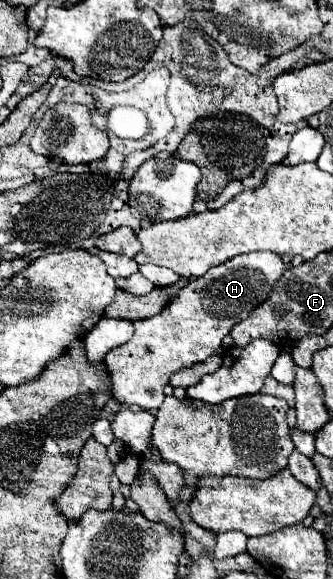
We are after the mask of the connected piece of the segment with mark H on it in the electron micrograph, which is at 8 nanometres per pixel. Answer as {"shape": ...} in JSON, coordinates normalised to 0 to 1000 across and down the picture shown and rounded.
{"shape":[[[772,434],[712,440],[676,458],[628,465],[610,478],[580,482],[544,499],[532,520],[508,523],[477,544],[405,554],[393,589],[327,606],[315,630],[333,651],[333,675],[357,696],[417,699],[459,710],[489,696],[489,668],[538,637],[604,627],[658,606],[664,589],[694,565],[730,554],[772,527],[784,527],[826,485],[850,475],[856,458],[832,437]]]}

